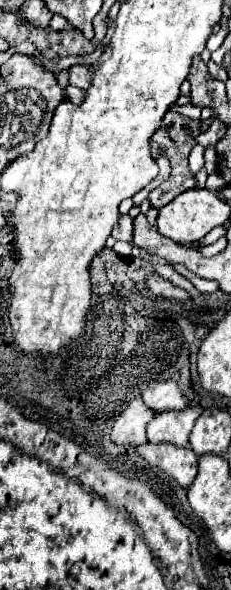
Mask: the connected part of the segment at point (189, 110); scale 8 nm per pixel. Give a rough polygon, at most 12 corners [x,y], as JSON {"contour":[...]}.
{"contour":[[192,102],[170,110],[200,120],[201,108]]}

